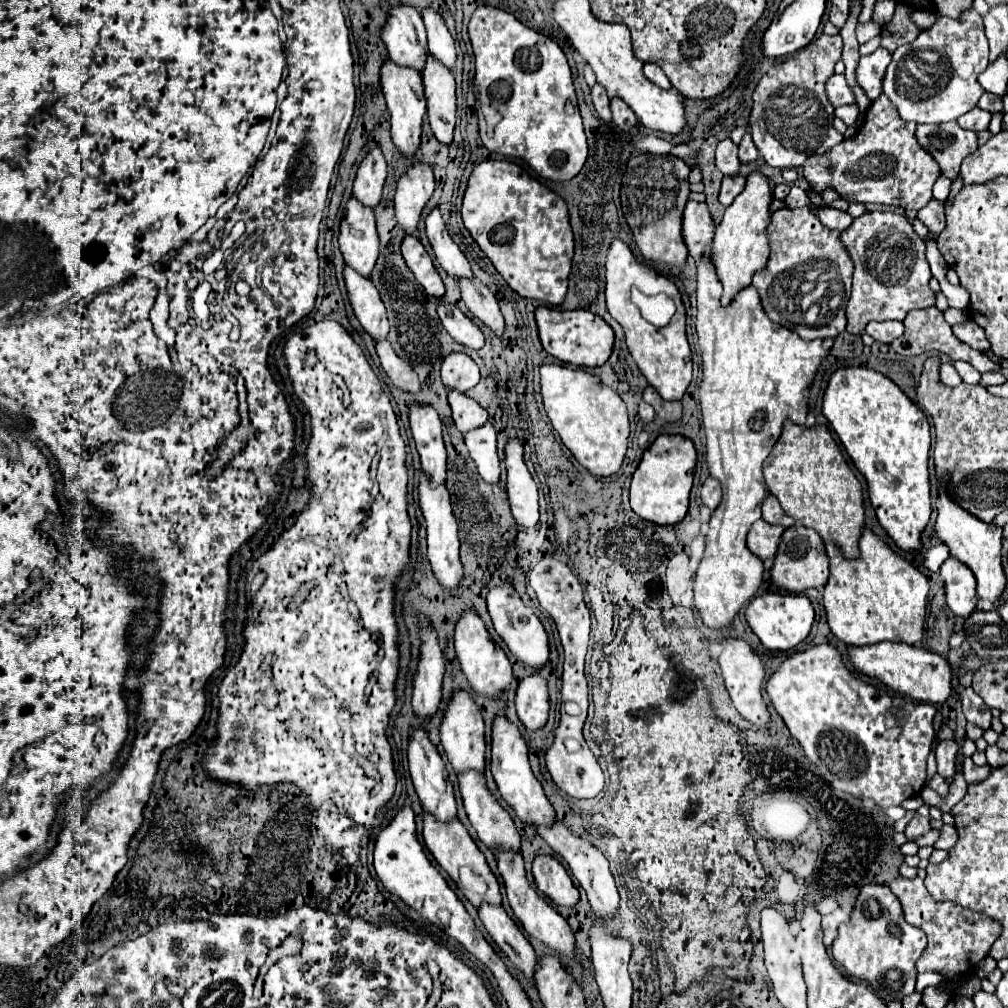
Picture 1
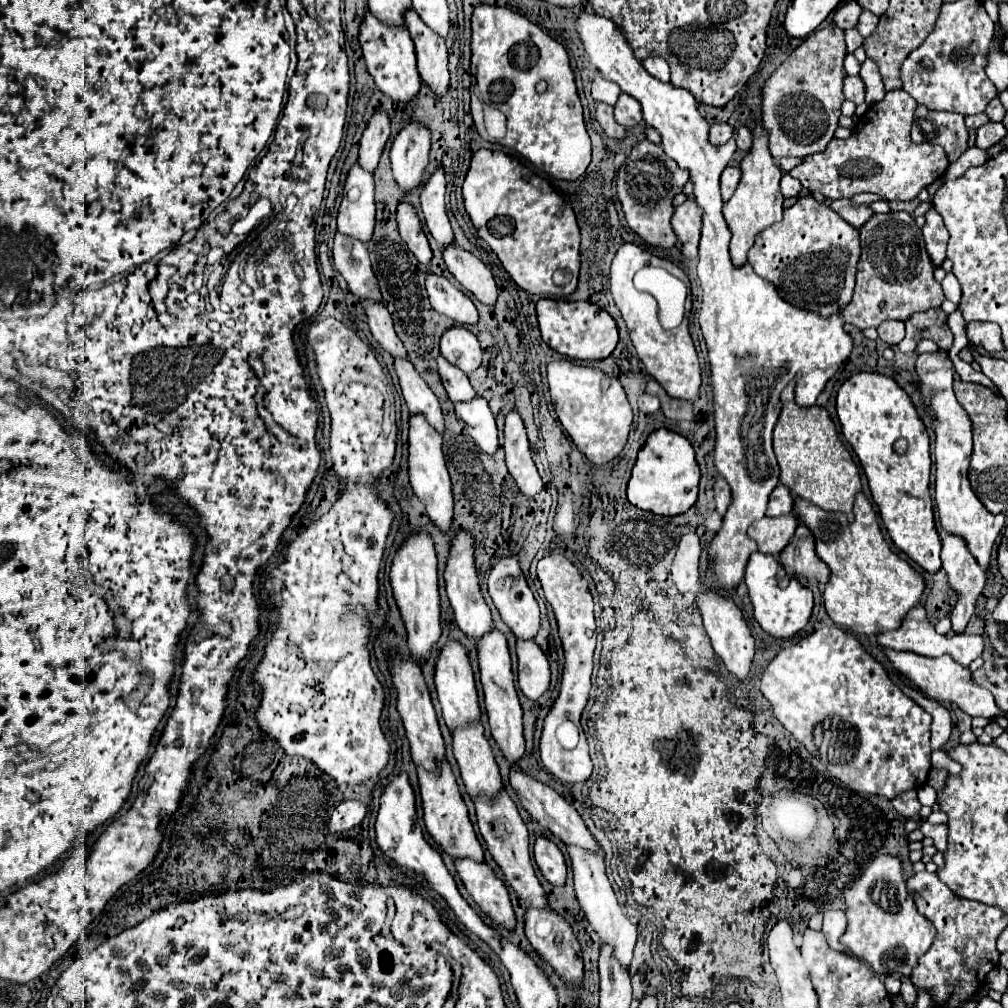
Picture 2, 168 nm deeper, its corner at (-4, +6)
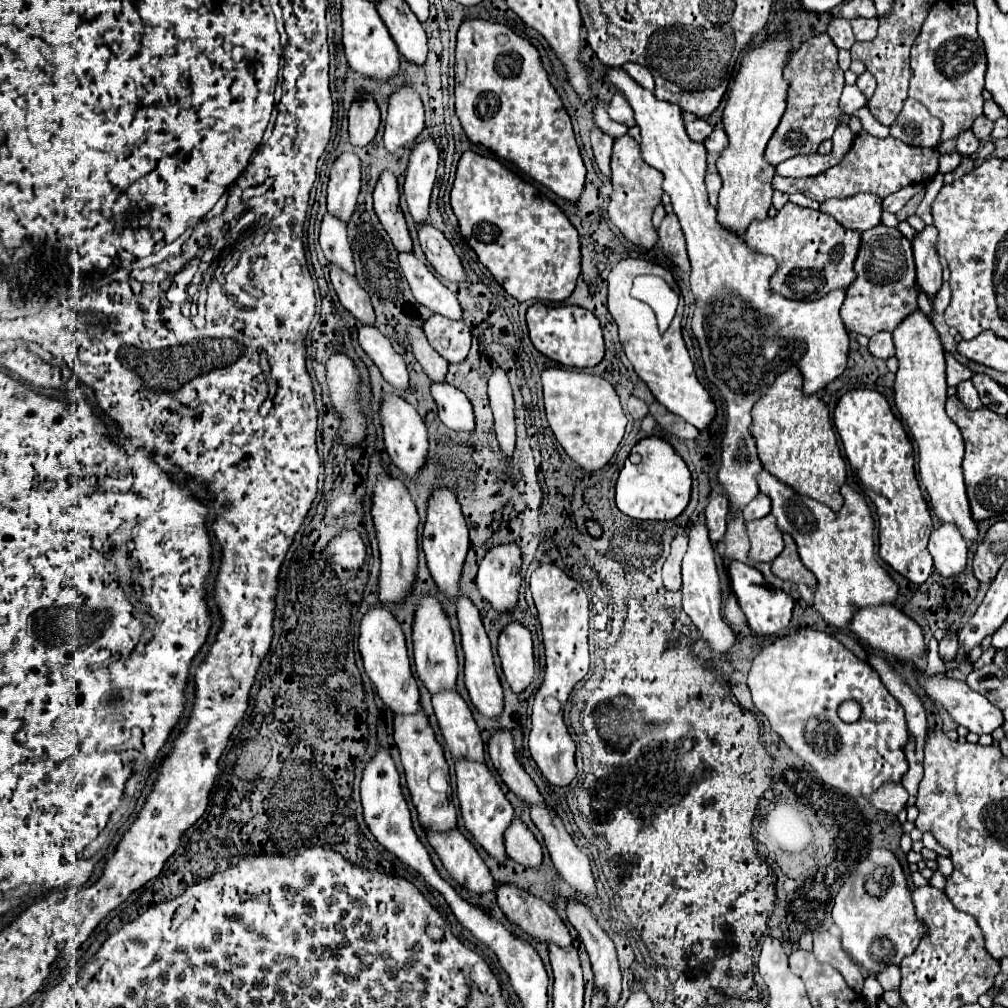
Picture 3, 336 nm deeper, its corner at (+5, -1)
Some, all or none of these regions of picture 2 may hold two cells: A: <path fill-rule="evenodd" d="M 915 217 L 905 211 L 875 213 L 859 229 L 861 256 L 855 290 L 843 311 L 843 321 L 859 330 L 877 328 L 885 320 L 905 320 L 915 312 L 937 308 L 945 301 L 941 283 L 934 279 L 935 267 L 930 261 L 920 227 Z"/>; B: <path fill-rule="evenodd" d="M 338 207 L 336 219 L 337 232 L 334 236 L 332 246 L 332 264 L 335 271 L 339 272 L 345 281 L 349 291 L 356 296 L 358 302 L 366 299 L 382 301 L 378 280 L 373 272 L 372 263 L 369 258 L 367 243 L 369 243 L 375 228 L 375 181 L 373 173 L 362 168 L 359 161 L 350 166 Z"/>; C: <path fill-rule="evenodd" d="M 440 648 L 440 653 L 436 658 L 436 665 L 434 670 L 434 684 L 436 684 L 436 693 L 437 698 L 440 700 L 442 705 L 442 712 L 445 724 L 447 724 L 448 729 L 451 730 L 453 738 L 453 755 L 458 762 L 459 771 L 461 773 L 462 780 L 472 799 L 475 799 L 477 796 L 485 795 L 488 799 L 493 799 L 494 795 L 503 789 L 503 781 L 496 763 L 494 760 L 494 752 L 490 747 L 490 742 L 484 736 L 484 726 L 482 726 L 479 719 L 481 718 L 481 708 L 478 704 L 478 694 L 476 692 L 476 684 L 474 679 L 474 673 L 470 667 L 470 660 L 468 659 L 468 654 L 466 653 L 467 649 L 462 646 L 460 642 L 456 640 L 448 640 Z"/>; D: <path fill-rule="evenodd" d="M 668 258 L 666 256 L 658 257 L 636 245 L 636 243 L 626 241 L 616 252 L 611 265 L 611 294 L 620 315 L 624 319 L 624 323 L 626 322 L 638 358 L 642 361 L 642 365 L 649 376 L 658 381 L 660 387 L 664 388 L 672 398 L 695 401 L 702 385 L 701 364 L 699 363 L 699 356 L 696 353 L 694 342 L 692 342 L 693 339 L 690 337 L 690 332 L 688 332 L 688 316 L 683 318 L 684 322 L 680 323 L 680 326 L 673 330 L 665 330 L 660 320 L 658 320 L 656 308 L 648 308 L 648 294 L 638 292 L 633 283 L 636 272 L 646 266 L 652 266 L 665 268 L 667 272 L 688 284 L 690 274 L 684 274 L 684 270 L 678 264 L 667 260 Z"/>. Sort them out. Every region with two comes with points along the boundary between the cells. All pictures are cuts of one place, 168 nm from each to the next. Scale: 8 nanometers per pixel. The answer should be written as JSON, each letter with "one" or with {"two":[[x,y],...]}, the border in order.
{"A":"one","B":{"two":[[337,231],[352,235],[366,243]]},"C":{"two":[[478,721],[475,720],[466,725],[459,725],[451,730]]},"D":"one"}

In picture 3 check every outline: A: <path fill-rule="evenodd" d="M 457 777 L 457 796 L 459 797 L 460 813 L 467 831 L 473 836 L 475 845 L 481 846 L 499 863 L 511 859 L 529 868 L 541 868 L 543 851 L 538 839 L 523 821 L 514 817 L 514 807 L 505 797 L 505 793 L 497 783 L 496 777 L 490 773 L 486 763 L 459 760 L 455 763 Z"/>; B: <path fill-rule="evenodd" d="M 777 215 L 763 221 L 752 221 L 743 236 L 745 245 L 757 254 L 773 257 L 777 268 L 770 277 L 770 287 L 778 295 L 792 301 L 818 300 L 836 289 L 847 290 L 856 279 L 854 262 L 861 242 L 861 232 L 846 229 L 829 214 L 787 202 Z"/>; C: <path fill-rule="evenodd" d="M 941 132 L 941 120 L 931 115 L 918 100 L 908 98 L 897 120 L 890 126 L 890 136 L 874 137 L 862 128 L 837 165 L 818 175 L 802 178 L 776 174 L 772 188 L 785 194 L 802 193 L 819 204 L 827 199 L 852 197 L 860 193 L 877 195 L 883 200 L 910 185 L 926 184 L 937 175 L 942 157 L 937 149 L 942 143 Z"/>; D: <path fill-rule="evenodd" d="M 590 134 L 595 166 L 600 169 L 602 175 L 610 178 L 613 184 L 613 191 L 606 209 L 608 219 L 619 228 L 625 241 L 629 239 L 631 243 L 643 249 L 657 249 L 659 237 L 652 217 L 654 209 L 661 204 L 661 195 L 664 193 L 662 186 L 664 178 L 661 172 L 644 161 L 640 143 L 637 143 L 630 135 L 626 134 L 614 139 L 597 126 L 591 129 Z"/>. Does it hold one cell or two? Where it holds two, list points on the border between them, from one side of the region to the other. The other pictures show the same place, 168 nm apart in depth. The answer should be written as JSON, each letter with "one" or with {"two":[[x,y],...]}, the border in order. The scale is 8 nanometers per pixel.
{"A":{"two":[[514,817],[504,831],[504,849],[510,857]]},"B":"one","C":{"two":[[891,136],[897,137],[906,144],[936,148]]},"D":{"two":[[615,139],[609,161],[610,177]]}}

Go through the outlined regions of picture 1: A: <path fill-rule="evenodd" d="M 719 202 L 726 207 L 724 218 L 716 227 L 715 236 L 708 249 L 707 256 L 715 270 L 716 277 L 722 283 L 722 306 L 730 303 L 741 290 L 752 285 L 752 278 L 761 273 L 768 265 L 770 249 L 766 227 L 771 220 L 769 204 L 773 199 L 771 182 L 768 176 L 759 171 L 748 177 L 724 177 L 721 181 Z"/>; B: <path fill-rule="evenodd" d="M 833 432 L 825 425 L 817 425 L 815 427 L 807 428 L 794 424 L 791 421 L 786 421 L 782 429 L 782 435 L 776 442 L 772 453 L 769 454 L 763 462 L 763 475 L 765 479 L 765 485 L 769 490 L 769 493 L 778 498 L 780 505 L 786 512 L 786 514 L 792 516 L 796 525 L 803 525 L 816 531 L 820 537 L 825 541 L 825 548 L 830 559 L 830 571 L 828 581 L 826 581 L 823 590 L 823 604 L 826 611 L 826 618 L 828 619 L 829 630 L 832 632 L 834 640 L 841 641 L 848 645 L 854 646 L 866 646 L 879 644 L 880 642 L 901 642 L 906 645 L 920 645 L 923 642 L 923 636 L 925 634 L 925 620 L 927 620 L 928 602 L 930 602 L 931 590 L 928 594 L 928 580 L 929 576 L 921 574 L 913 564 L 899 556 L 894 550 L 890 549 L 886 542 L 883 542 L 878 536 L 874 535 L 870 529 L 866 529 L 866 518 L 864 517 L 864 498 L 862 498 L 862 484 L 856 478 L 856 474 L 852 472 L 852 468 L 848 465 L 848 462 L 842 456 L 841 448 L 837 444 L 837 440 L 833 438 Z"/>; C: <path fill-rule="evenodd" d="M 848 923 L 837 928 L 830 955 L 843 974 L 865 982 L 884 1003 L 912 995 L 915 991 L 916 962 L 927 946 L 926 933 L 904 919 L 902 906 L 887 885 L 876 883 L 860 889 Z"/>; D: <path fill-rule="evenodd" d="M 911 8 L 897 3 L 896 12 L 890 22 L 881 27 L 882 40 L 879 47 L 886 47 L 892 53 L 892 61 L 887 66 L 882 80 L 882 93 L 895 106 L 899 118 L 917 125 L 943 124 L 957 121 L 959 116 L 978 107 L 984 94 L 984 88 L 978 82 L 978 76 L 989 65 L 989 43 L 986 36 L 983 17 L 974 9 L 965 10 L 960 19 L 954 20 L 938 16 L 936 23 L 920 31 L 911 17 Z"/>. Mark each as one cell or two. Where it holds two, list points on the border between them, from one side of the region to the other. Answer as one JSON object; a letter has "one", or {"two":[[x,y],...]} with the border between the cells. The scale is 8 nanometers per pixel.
{"A":{"two":[[746,177],[744,188],[726,207]]},"B":{"two":[[865,528],[859,537],[858,556],[855,559],[843,555],[830,540],[825,541]]},"C":"one","D":{"two":[[920,32],[912,41],[900,45],[893,53]]}}

